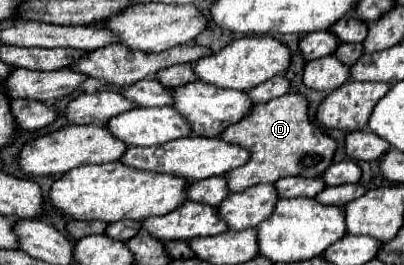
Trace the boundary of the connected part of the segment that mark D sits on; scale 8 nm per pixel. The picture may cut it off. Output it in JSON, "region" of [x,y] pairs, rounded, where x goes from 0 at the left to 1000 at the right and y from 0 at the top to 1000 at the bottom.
{"region":[[[713,347],[708,362],[673,370],[653,392],[634,392],[614,445],[559,483],[545,513],[559,536],[589,543],[619,566],[619,611],[569,657],[559,657],[569,725],[599,725],[649,687],[683,687],[708,664],[787,672],[817,619],[832,574],[832,528],[797,498],[797,483],[762,430],[762,370]]]}

